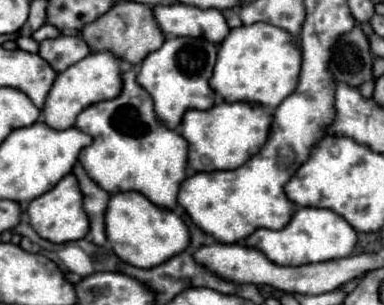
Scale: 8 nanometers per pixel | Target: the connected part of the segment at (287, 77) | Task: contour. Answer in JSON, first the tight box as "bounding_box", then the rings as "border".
{"bounding_box":[209,22,301,108],"border":[[[257,22],[251,26],[239,26],[229,32],[221,42],[217,64],[209,86],[225,102],[257,102],[277,108],[295,88],[301,72],[301,48],[285,30]]]}

